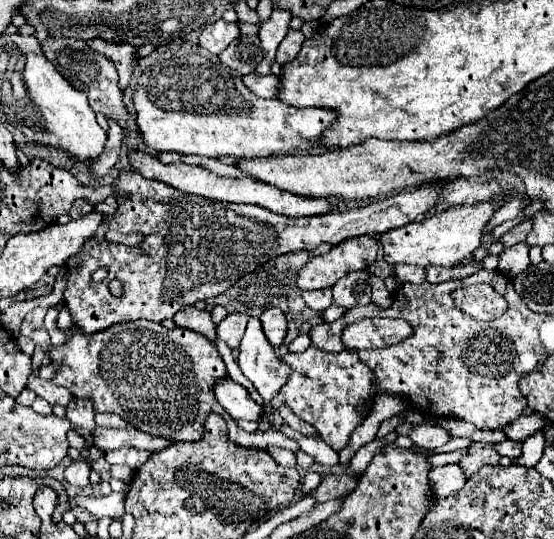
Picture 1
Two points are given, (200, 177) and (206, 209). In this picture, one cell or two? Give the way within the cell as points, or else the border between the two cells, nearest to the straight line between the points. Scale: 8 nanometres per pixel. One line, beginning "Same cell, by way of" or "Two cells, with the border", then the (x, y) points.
Two cells, with the border (146, 178), (158, 180), (167, 186), (190, 195), (202, 196), (203, 198), (210, 198), (211, 200), (221, 202), (261, 206)

